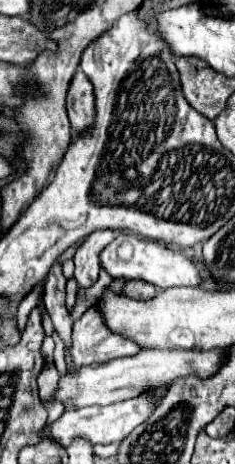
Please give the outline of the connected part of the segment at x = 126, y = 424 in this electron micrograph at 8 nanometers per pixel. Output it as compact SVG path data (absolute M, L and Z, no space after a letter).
M142 395L136 399L112 403L108 407L82 407L82 409L66 409L60 419L56 419L52 425L44 425L40 431L42 439L48 439L60 447L70 447L74 439L88 439L90 445L110 445L110 443L120 443L130 435L134 427L138 427L142 421L150 417L154 407L160 401Z

